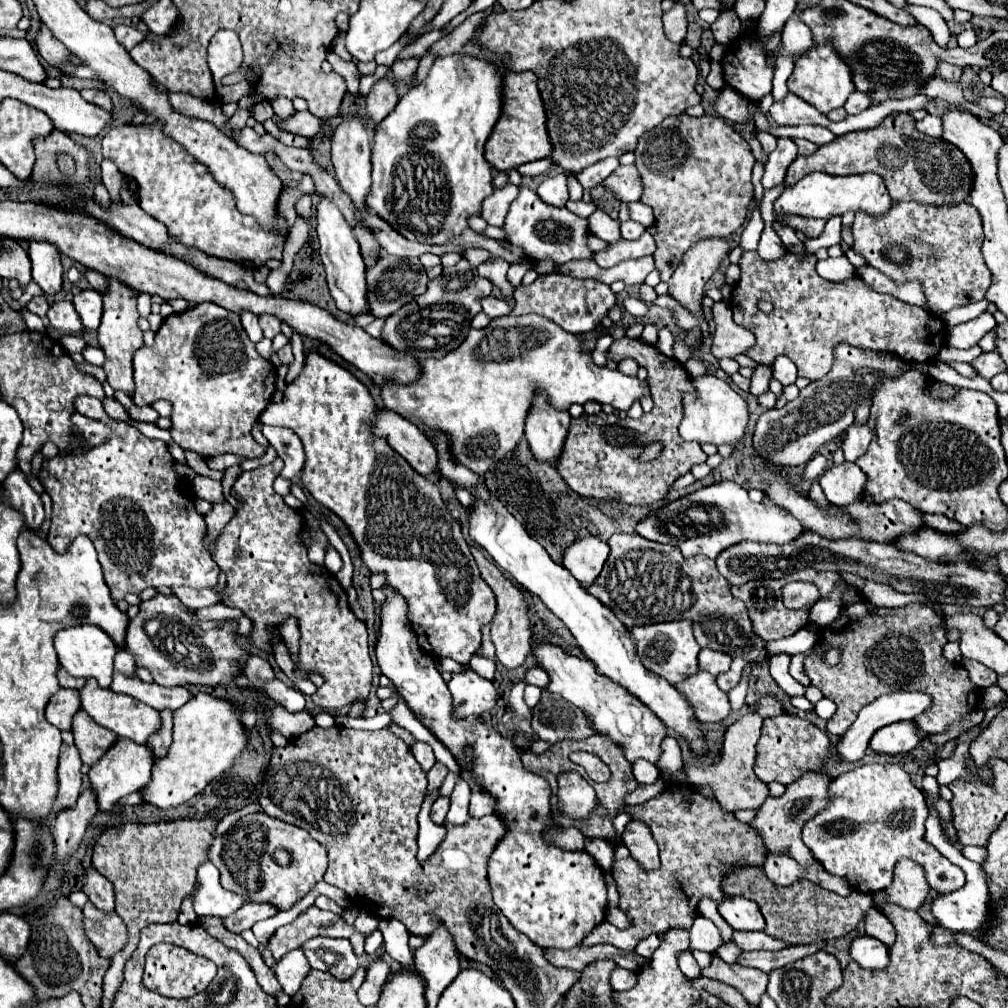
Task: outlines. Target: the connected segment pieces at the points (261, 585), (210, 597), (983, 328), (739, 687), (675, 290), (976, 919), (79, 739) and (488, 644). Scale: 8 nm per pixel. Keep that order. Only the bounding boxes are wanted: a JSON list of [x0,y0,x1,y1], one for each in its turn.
[[212,458,372,710],[170,586,220,610],[946,312,996,350],[730,662,752,710],[668,238,732,316],[932,854,988,932],[72,710,118,766],[481,625,496,660]]

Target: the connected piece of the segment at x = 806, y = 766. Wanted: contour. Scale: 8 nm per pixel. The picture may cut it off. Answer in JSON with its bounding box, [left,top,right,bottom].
[754,714,832,786]

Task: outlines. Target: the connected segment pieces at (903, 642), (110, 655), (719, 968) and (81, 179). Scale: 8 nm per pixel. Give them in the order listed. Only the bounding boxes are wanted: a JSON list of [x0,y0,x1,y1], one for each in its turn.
[[804,596,980,736],[54,626,118,688],[702,954,768,1006],[34,128,92,187]]

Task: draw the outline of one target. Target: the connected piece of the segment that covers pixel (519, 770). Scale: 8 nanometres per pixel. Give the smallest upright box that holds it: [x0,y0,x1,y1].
[376,588,608,948]

